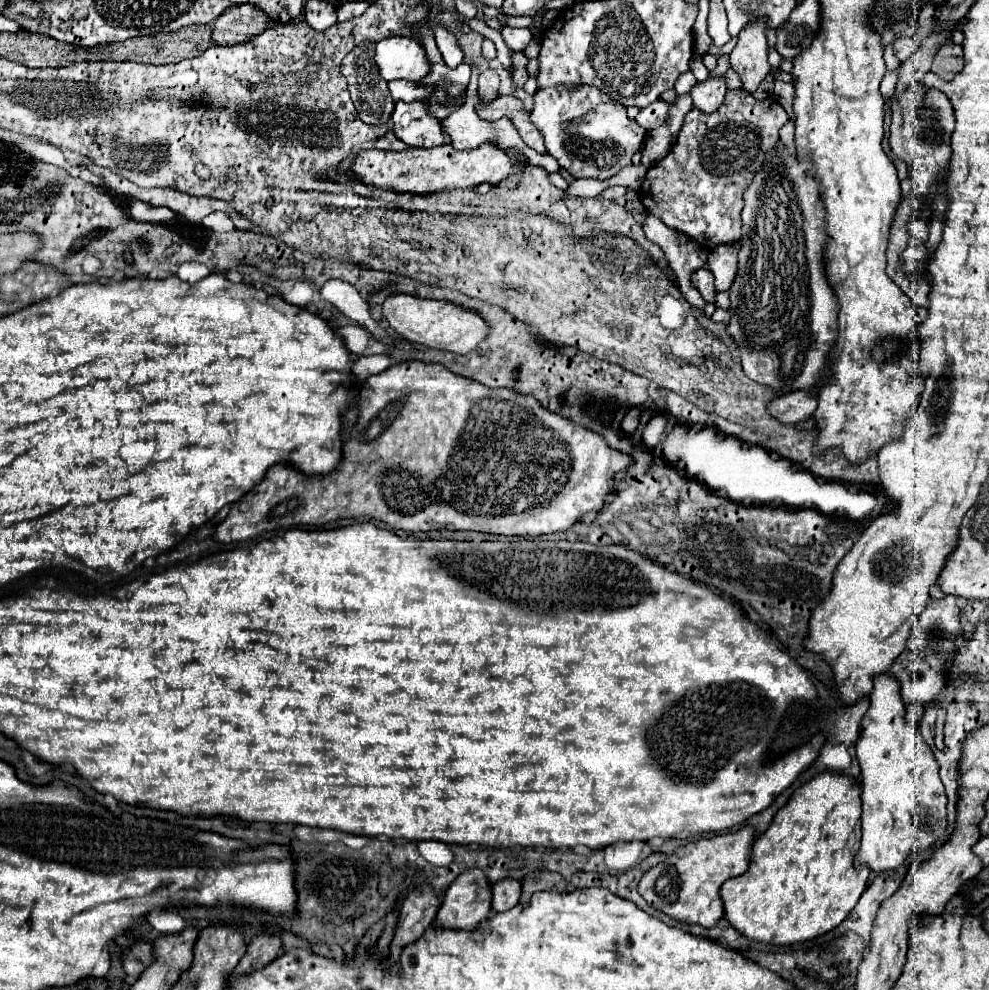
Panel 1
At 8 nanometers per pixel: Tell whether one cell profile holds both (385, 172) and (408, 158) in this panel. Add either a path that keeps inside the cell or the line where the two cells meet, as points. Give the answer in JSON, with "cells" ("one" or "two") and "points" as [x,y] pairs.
{"cells":"one","points":[[384,170],[388,160]]}

